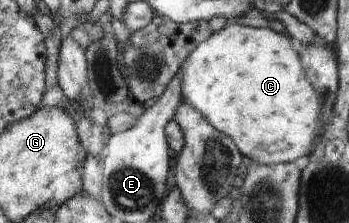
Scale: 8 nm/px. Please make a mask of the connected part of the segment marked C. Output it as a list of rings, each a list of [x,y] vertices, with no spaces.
[[[227,22],[222,30],[212,33],[212,36],[208,40],[204,40],[202,44],[198,44],[196,50],[192,50],[192,54],[189,54],[188,58],[184,59],[179,70],[180,78],[182,78],[182,102],[188,102],[188,105],[196,108],[197,112],[202,114],[208,124],[212,124],[216,130],[220,130],[222,134],[226,134],[226,136],[232,138],[232,142],[236,144],[238,150],[244,156],[252,158],[253,162],[268,166],[274,166],[282,162],[302,163],[313,151],[316,144],[319,143],[320,135],[323,133],[324,122],[322,122],[322,114],[320,114],[321,100],[319,99],[319,95],[316,94],[314,86],[304,76],[300,55],[292,48],[292,43],[293,40],[289,36],[282,36],[282,34],[274,32],[269,27],[254,28]]]

